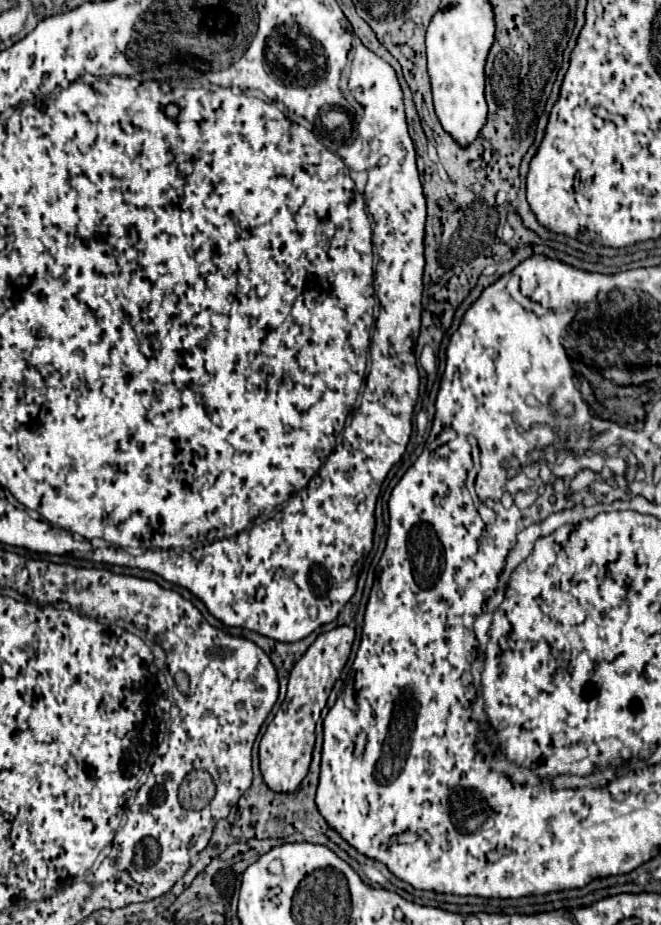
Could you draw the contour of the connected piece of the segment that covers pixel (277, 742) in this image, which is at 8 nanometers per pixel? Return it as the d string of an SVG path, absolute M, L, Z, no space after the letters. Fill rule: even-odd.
M338 626L330 632L320 634L316 642L308 648L308 652L294 664L290 672L286 700L282 704L284 714L274 716L272 724L268 724L260 740L260 771L266 786L272 792L294 792L308 774L312 748L316 740L314 726L320 718L322 708L326 706L334 682L338 680L350 656L352 640L354 640L354 630L350 626Z

